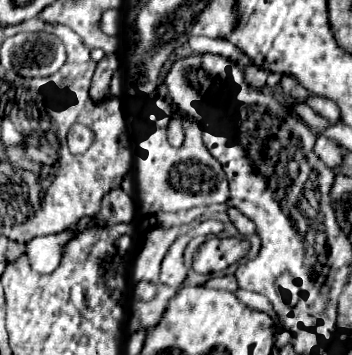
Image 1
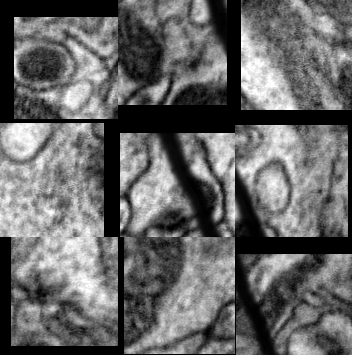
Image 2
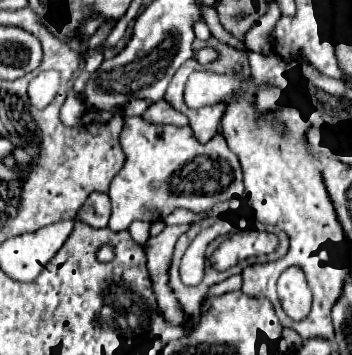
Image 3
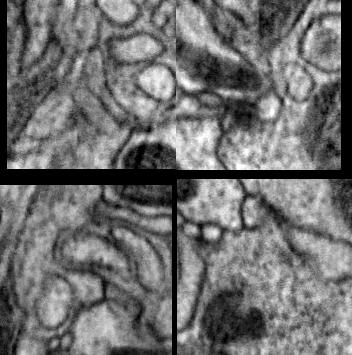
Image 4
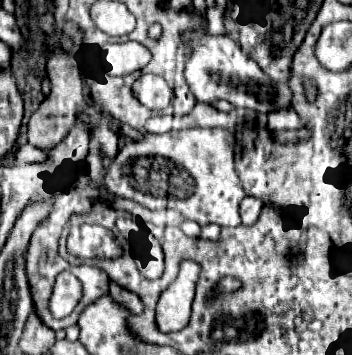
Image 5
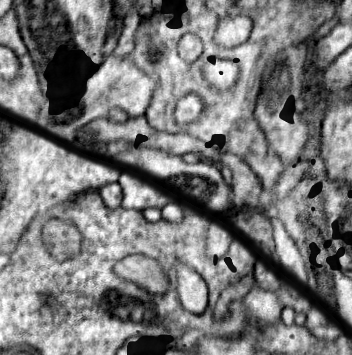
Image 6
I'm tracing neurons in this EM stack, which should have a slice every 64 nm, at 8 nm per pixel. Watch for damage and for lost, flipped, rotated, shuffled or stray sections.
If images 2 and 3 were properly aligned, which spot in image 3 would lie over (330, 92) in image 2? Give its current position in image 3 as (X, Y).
(337, 214)

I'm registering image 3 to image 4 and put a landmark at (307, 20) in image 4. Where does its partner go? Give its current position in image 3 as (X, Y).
(33, 28)

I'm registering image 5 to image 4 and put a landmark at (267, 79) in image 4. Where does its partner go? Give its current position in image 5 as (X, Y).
(278, 87)

